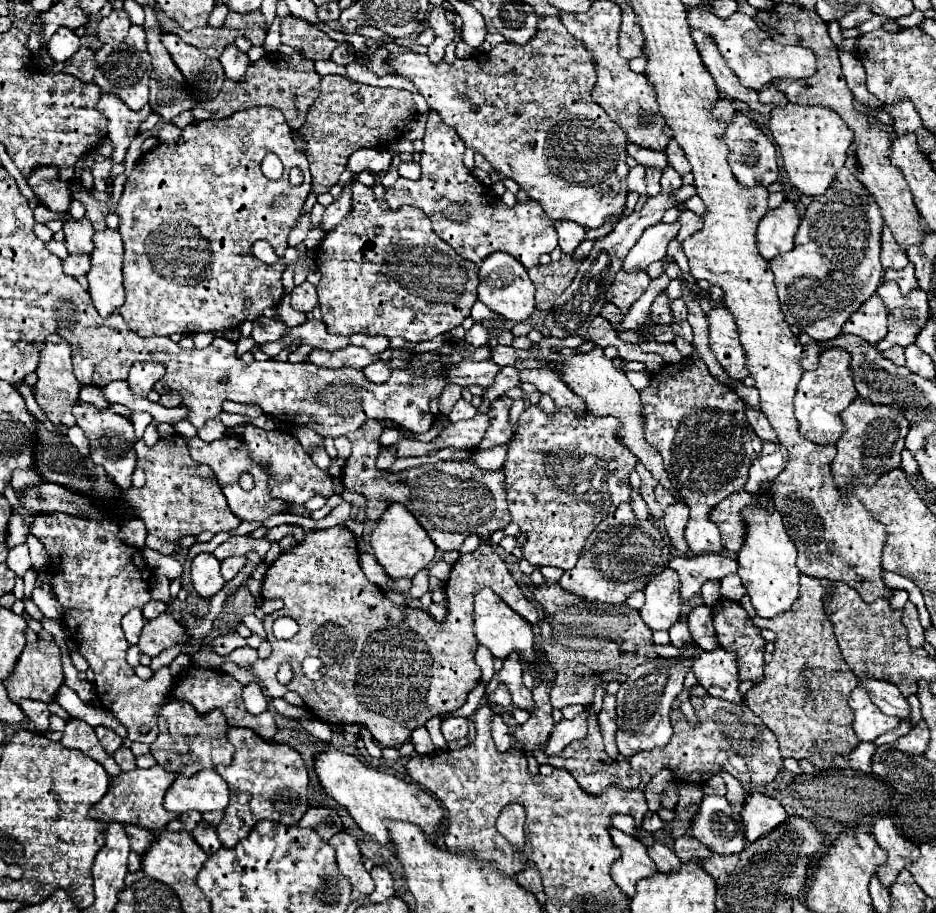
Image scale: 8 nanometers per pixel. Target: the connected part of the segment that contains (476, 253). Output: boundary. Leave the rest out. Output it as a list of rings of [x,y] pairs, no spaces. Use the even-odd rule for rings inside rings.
[[[435,110],[429,112],[423,142],[423,174],[419,180],[397,180],[393,188],[385,192],[385,200],[391,210],[399,210],[405,204],[421,208],[431,218],[433,230],[447,244],[451,244],[459,256],[475,264],[483,262],[493,252],[507,252],[525,268],[533,268],[539,264],[541,254],[549,254],[553,248],[557,248],[555,224],[549,220],[549,216],[545,216],[537,202],[529,200],[525,204],[507,208],[489,186],[483,186],[463,166],[461,156],[465,152],[465,144],[457,136],[455,128],[447,126]]]

